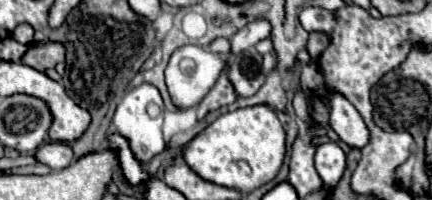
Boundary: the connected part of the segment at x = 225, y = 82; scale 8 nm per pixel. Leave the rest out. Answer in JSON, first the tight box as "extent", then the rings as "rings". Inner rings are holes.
{"extent":[197,66,237,118],"rings":[[[229,66],[223,68],[223,74],[219,76],[219,80],[215,82],[215,86],[209,90],[209,94],[199,102],[197,106],[197,118],[203,118],[207,112],[211,110],[217,110],[221,106],[227,106],[227,104],[233,104],[237,100],[237,94],[235,94],[235,88],[231,86],[231,80],[227,78],[227,70]]]}

